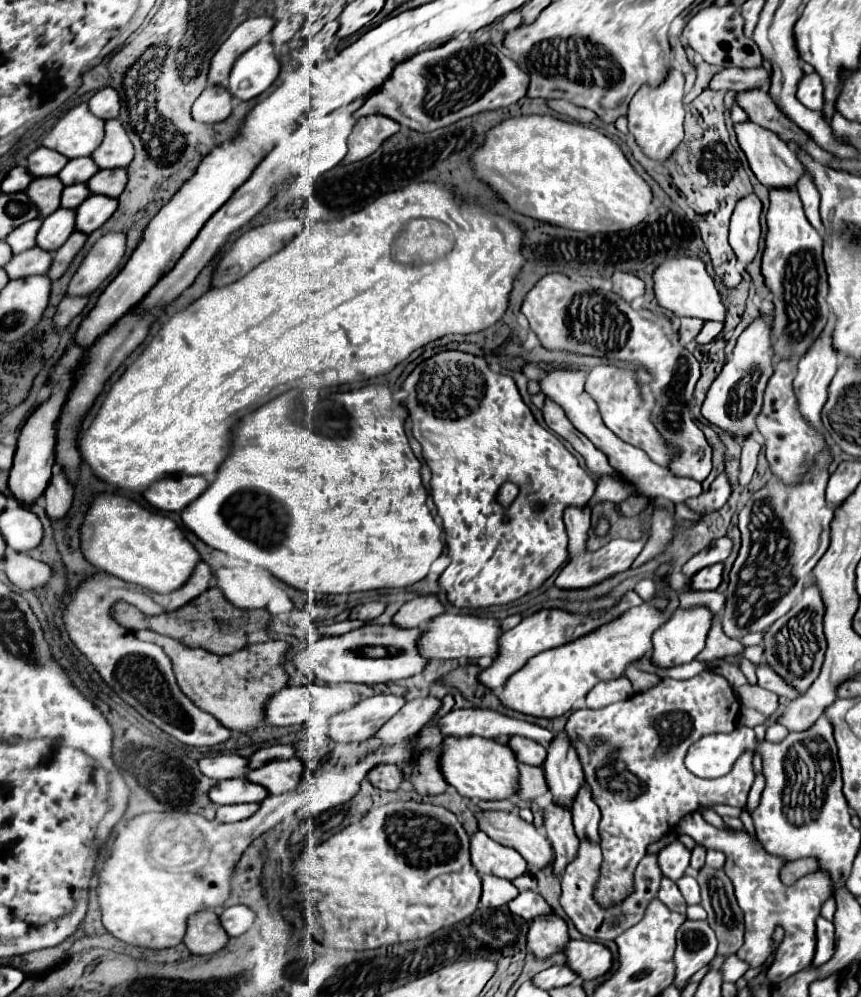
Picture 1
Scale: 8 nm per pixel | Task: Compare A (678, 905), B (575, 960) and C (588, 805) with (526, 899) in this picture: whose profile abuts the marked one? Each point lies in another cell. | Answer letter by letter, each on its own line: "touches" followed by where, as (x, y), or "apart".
A: apart
B: apart
C: apart

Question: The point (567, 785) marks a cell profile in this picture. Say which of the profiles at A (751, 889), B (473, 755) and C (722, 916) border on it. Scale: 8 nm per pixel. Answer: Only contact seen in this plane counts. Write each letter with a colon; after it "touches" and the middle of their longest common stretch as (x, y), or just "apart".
A: apart
B: apart
C: apart

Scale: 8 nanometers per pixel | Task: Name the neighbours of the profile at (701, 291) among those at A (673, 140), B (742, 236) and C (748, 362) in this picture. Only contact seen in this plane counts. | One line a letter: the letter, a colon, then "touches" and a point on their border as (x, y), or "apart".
A: apart
B: apart
C: apart

